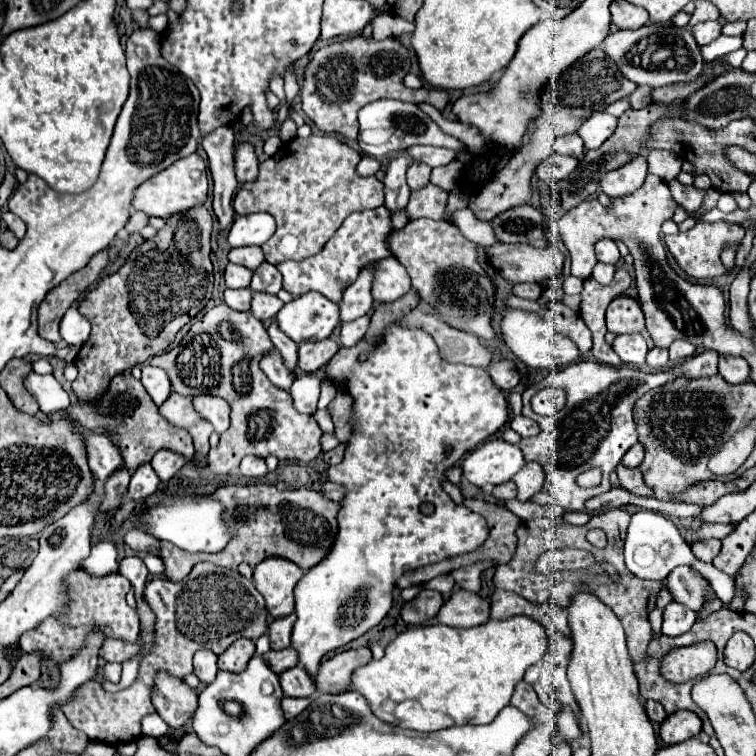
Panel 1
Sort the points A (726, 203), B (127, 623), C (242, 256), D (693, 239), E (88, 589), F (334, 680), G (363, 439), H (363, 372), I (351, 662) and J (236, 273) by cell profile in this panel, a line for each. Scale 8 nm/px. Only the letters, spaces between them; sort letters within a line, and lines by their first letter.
A
B E
C
D
F I
G H
J

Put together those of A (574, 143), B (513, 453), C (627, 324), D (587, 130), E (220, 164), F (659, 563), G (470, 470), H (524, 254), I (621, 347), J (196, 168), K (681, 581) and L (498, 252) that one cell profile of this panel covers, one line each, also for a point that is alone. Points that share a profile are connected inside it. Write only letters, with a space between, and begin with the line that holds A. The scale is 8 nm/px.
A
B G
C
D
E
F
H L
I
J
K

